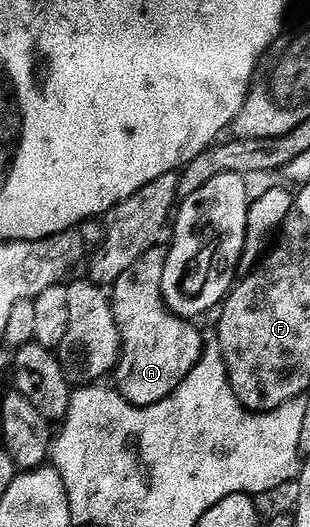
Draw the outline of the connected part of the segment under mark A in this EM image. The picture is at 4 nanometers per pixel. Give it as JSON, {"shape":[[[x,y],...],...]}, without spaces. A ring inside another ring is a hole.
{"shape":[[[152,247],[109,289],[121,342],[119,363],[113,370],[114,384],[128,403],[140,407],[156,405],[171,396],[193,371],[205,344],[204,334],[199,334],[190,320],[168,311],[163,301],[159,280],[163,277],[166,258],[166,248]]]}

